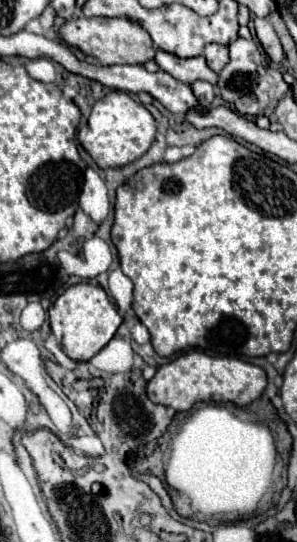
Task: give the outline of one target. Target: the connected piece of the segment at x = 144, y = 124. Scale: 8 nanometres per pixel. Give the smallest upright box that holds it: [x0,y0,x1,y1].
[78,90,156,168]

